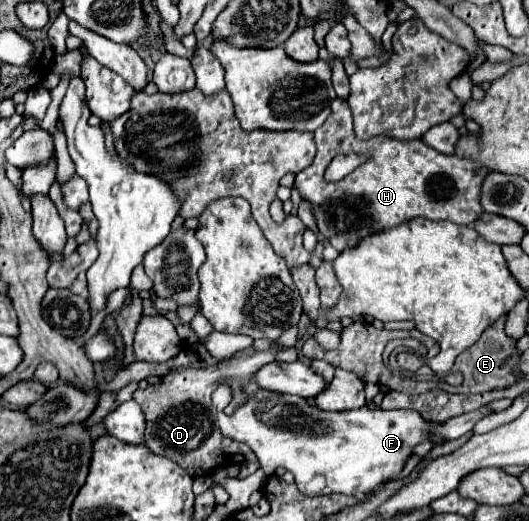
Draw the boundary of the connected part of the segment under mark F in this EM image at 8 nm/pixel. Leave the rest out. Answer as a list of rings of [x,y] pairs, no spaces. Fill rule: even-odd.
[[[222,384],[212,394],[212,404],[218,410],[218,426],[220,426],[220,432],[224,436],[248,444],[252,448],[252,452],[258,456],[260,468],[264,470],[266,476],[272,476],[278,466],[282,466],[288,472],[292,472],[294,478],[296,478],[296,486],[306,496],[320,496],[320,494],[332,494],[332,492],[340,492],[340,494],[368,494],[368,492],[376,490],[378,486],[386,484],[388,480],[398,478],[402,474],[406,462],[410,460],[410,456],[414,452],[414,446],[418,446],[420,442],[430,440],[434,436],[448,438],[448,440],[460,438],[462,434],[470,432],[480,418],[490,414],[488,408],[478,408],[476,412],[468,412],[468,414],[456,416],[452,420],[446,420],[444,424],[436,424],[436,422],[424,420],[416,410],[370,408],[370,402],[372,402],[372,398],[378,392],[380,392],[378,386],[366,384],[366,404],[362,408],[330,412],[330,410],[320,410],[320,408],[312,406],[302,396],[288,396],[288,394],[280,394],[280,392],[258,390],[252,398],[248,398],[242,406],[238,406],[228,416],[224,412],[224,408],[228,406],[232,394],[230,394],[230,388],[226,384]]]

